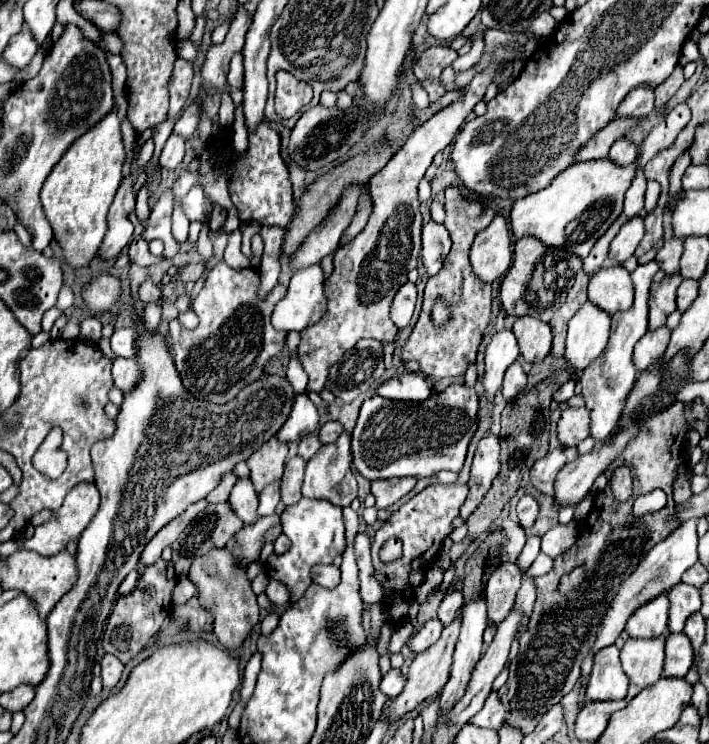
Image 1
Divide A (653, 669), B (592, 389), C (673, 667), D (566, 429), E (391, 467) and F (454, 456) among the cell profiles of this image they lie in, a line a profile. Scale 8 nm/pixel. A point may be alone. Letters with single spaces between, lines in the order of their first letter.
A
B
C
D
E F

